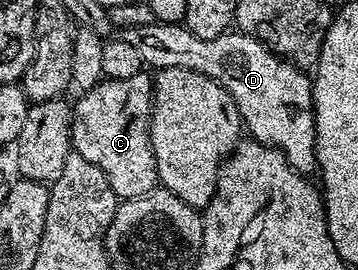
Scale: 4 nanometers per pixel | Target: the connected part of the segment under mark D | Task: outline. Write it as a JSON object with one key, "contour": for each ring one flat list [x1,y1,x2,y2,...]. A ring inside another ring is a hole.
{"contour":[[154,22,147,26,122,28,119,32,119,39,129,43,139,54,142,65,148,66,150,69,186,68,192,72,202,72,207,78,211,78,219,86,223,86,223,90,227,90,227,94,231,94,244,127,254,139,269,148,278,148,296,172,309,174,316,169,313,81,296,64,291,64,289,61,281,59,280,56,276,56,263,42,259,42,253,36,240,30,224,32,219,34,219,38,195,38,195,34,191,34,191,30,187,30,184,23,162,24,160,22]]}

